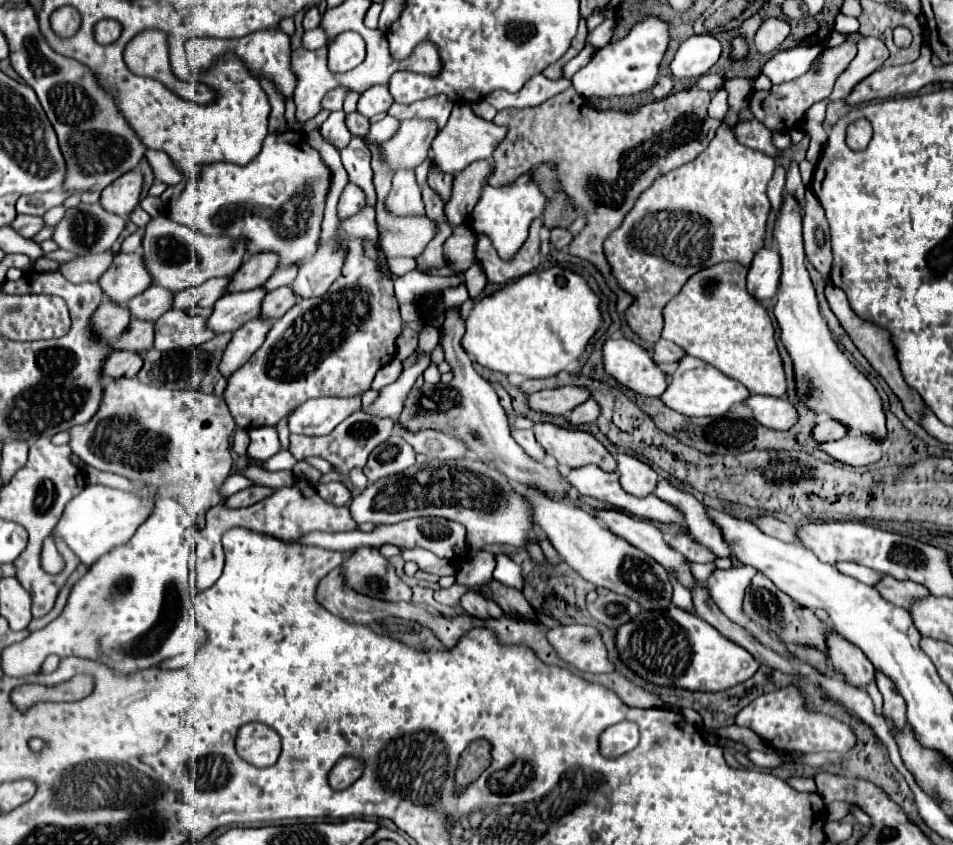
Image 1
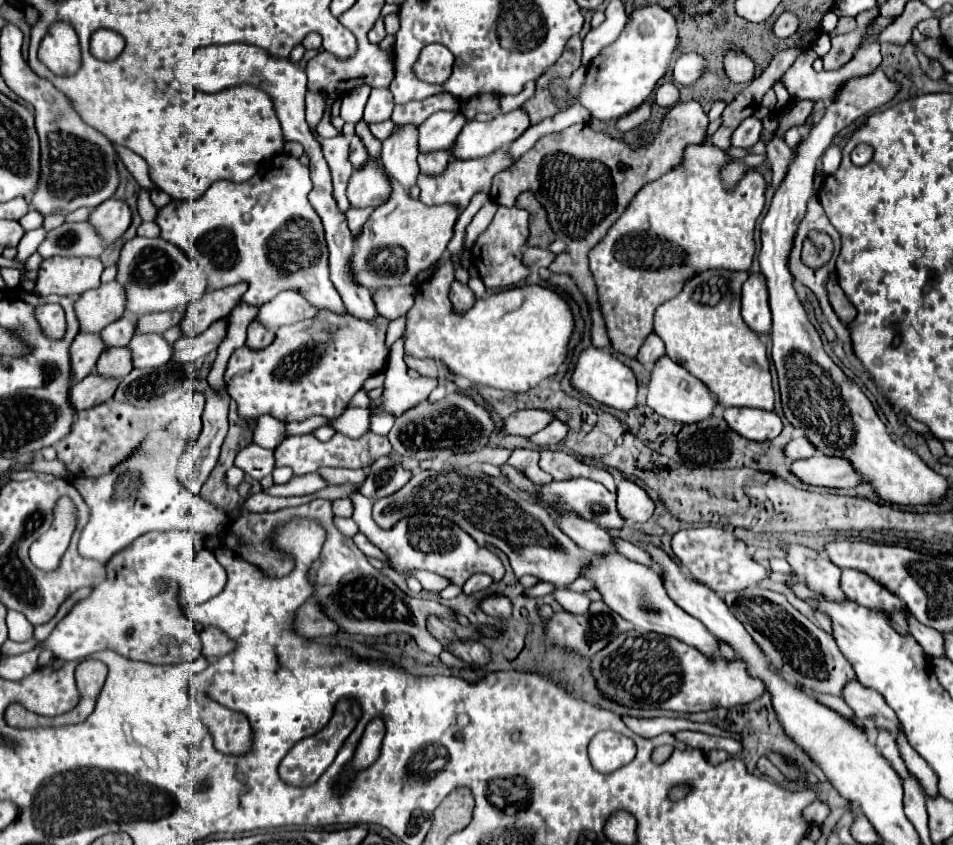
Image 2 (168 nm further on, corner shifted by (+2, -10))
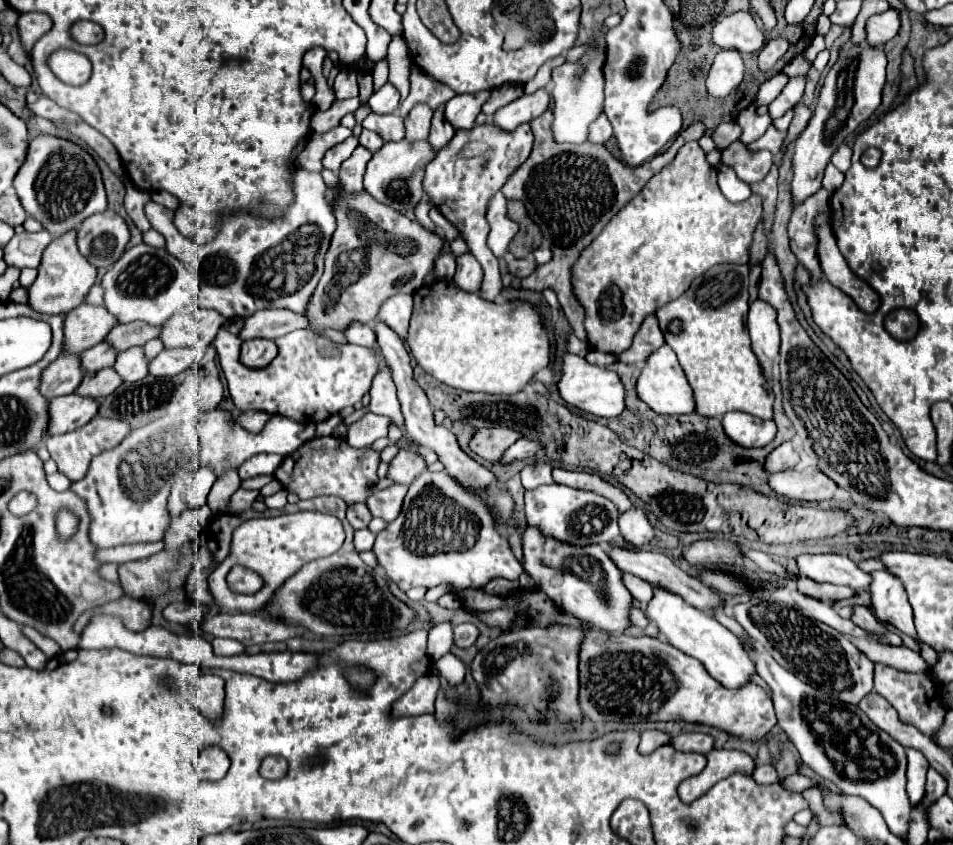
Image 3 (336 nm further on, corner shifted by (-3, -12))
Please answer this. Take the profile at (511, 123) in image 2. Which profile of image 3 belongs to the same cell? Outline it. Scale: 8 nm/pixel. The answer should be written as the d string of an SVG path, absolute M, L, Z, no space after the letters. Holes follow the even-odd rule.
M539 88L533 94L523 94L521 98L513 100L513 104L507 104L505 108L501 108L495 116L493 116L493 124L497 124L499 128L511 130L517 128L517 124L523 122L531 122L535 116L541 116L551 102L551 94L547 88Z

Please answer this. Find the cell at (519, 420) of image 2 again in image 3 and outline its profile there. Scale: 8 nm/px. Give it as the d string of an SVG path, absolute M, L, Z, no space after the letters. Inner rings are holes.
M481 428L473 434L469 448L485 460L497 462L505 448L509 448L517 438L521 436L517 436L517 432L513 432L511 428Z

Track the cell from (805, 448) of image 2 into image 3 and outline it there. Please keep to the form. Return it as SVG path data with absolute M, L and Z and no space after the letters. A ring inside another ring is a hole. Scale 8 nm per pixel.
M783 442L781 446L777 446L765 460L763 464L763 470L773 474L773 472L779 472L779 470L785 470L785 468L795 468L799 464L799 454L795 452L793 444L791 442Z

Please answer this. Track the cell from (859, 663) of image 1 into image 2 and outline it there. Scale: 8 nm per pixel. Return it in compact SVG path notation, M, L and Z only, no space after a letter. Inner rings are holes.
M850 680L844 684L842 698L854 710L854 714L858 716L858 720L862 722L862 726L866 730L872 732L878 726L884 726L890 732L898 730L900 722L898 722L894 710L890 710L886 706L884 698L880 698L880 692L864 686L858 680Z

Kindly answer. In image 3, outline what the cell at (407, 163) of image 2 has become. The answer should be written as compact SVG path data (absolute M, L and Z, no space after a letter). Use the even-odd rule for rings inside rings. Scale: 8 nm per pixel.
M415 104L411 108L411 112L405 118L405 130L407 130L407 140L425 140L429 136L429 128L431 128L431 108L427 104Z

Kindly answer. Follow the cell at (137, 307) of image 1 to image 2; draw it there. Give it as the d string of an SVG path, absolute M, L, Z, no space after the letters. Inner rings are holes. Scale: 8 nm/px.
M126 314L126 316L118 318L116 322L108 324L100 332L104 336L104 344L106 346L128 346L132 336L136 334L136 322L138 322L138 316Z

